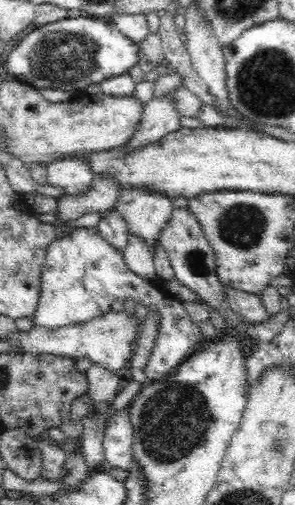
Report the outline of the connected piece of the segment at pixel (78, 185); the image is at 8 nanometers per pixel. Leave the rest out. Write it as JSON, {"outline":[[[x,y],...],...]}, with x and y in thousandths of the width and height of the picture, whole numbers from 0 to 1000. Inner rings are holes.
{"outline":[[[186,317],[159,329],[159,362],[214,380],[214,388],[261,392],[302,384],[315,372],[315,345],[268,317]]]}

